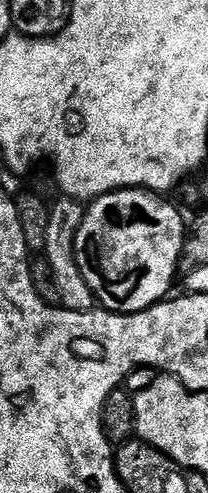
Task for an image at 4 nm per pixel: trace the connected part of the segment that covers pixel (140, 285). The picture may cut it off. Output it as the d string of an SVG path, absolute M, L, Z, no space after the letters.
M118 188L87 205L84 221L76 235L76 261L86 286L96 295L97 305L105 312L134 314L153 308L169 295L184 245L186 220L163 195L142 188Z

